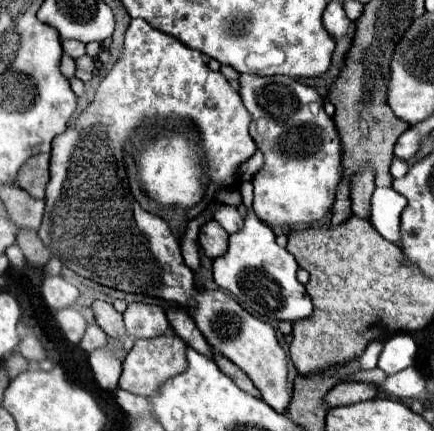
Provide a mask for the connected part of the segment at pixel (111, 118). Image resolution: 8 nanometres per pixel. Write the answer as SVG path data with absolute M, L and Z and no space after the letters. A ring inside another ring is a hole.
M133 19L127 33L125 33L125 49L121 59L109 69L107 77L101 81L95 101L75 119L73 127L67 127L63 135L53 139L51 149L51 179L47 183L47 197L45 197L45 217L39 227L39 237L47 249L51 249L53 257L61 259L71 271L81 277L87 277L99 285L113 287L125 293L135 295L149 295L163 301L173 301L183 305L183 309L193 317L197 329L203 333L207 343L227 359L231 359L239 369L243 369L255 387L261 391L263 401L271 405L275 411L283 413L291 401L291 393L287 389L287 355L277 343L275 329L247 313L231 295L225 291L197 291L191 269L183 263L179 247L169 245L145 245L137 229L141 223L141 207L129 195L127 173L123 167L123 149L125 143L131 139L131 133L145 121L145 119L191 119L201 133L203 151L207 155L207 177L211 183L229 187L237 183L237 167L247 161L255 153L255 141L249 135L249 121L251 115L245 109L239 93L229 85L221 71L211 71L205 63L201 63L201 53L189 49L179 39L153 29L143 19Z

